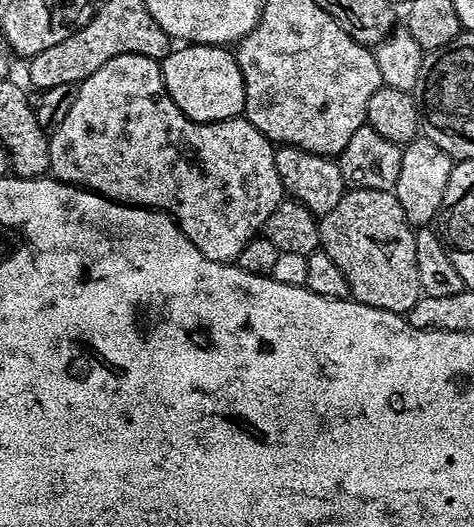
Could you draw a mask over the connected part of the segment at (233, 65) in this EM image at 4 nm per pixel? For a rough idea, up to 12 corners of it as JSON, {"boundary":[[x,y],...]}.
{"boundary":[[215,44],[160,61],[167,94],[196,124],[245,111],[237,57]]}

